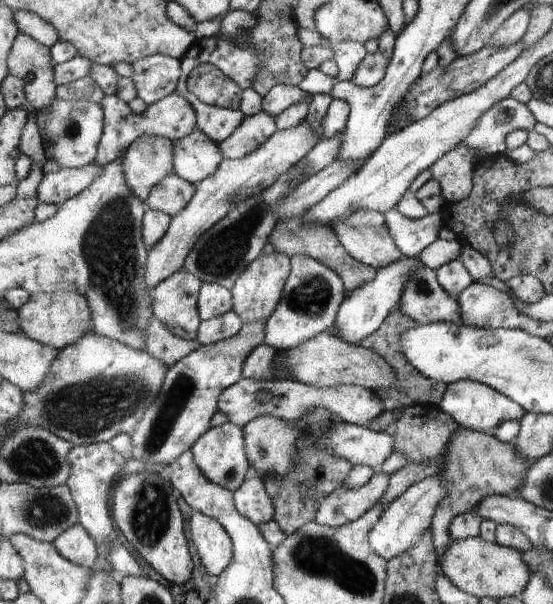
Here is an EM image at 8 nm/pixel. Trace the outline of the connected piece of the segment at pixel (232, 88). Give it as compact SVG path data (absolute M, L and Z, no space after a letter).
M212 64L196 67L188 79L188 87L204 104L240 110L243 89Z

